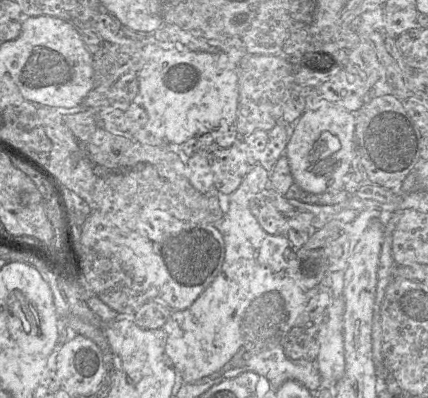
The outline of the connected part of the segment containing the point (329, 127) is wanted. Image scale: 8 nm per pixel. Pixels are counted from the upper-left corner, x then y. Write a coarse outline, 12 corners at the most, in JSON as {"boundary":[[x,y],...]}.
{"boundary":[[311,105],[285,150],[300,188],[344,188],[356,147],[355,113]]}

